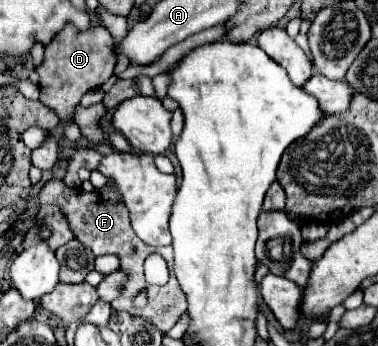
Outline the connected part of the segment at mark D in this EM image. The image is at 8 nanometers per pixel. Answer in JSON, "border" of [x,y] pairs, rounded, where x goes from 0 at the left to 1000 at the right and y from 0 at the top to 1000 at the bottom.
{"border":[[[188,66],[156,90],[156,101],[140,107],[135,124],[119,136],[114,182],[98,188],[103,217],[103,257],[108,280],[103,292],[124,309],[146,315],[156,344],[183,355],[172,367],[172,396],[183,408],[204,408],[214,396],[214,379],[204,361],[193,361],[193,315],[209,303],[209,286],[225,263],[267,251],[294,217],[304,194],[304,159],[294,153],[294,101],[283,84],[230,84],[230,90],[198,90]]]}

